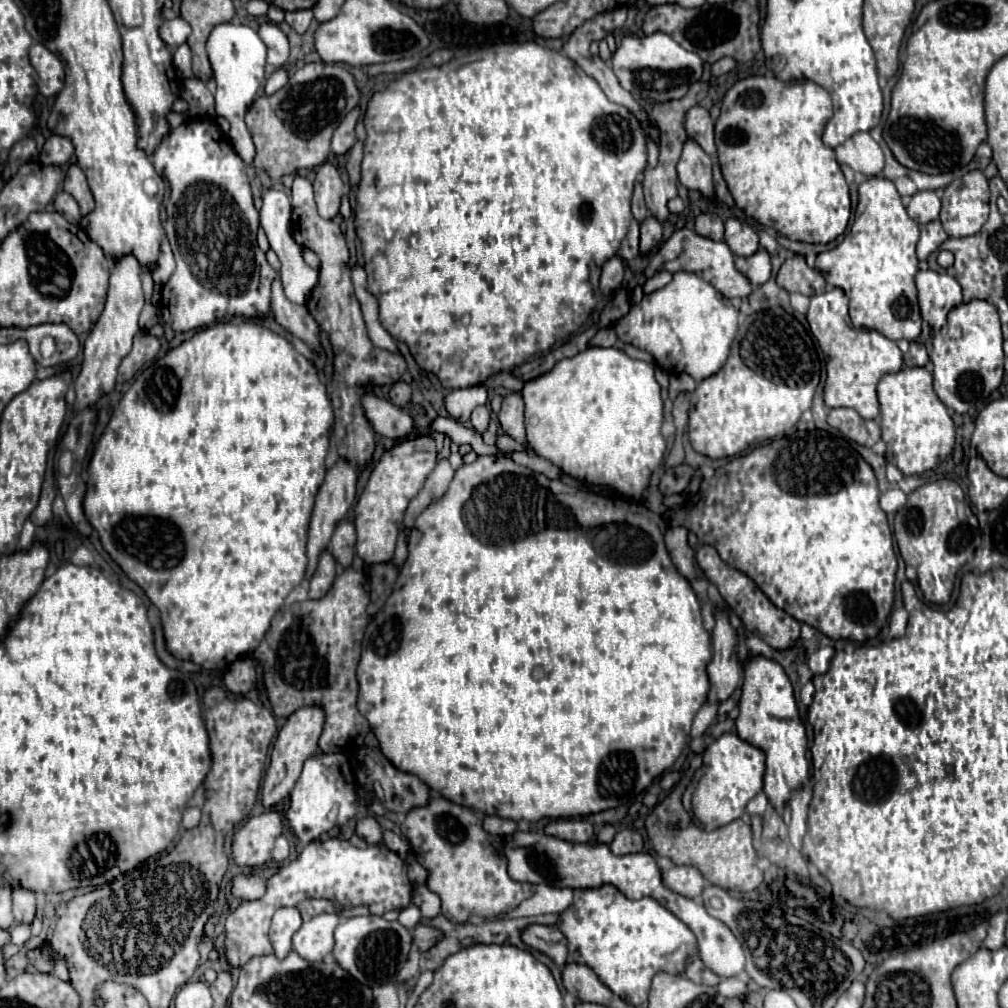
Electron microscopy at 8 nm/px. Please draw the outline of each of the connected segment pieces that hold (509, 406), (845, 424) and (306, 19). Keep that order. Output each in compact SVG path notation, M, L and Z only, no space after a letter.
M511 393L503 399L499 423L509 437L513 437L521 445L527 445L525 421L523 421L523 397L519 393Z
M831 409L827 423L863 447L873 447L881 439L879 423L861 419L853 409Z
M287 11L285 13L285 21L297 31L297 35L305 35L307 27L313 21L313 11Z

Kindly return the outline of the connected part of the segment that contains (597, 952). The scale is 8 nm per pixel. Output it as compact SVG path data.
M613 885L575 891L575 903L559 915L557 925L567 937L569 961L591 967L615 995L637 1007L647 1003L651 977L657 971L683 973L685 955L689 955L689 951L693 951L693 955L697 953L697 945L677 951L681 933L685 935L689 927L669 909L653 897L643 897L639 901L627 899Z

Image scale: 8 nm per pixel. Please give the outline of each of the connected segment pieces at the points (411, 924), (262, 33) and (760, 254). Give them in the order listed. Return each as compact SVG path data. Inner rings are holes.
M409 905L409 907L401 909L401 913L399 913L399 919L397 919L397 921L399 921L405 929L413 931L413 929L417 927L417 923L421 921L421 913L419 913L419 909L417 909L417 907Z
M263 23L259 27L259 37L267 45L267 63L273 67L283 67L289 59L289 41L277 23Z
M759 249L751 257L735 257L735 267L751 281L751 285L763 285L771 277L771 261L765 249Z

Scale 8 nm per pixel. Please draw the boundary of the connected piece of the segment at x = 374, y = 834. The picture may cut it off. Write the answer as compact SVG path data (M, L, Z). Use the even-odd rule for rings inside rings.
M363 817L355 823L355 835L359 835L361 839L365 839L369 845L373 843L381 843L383 837L381 837L381 829L375 821L375 817Z

